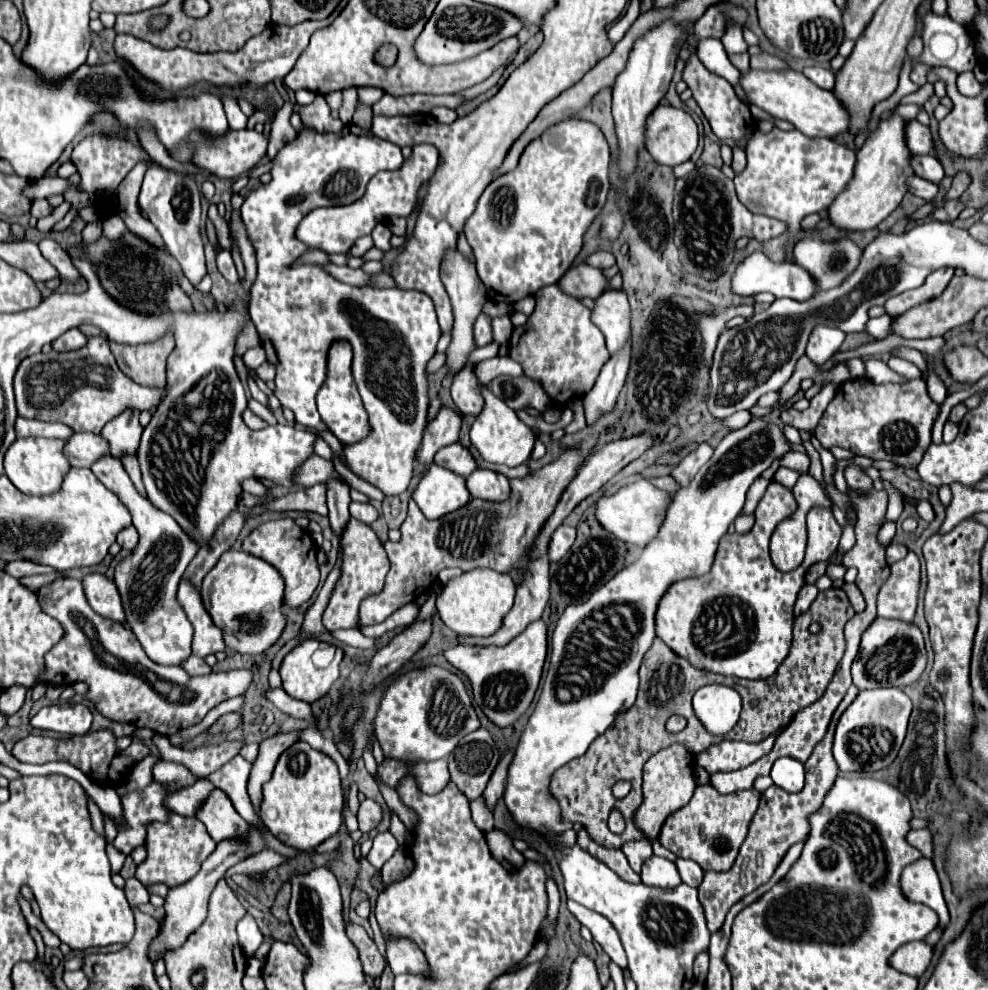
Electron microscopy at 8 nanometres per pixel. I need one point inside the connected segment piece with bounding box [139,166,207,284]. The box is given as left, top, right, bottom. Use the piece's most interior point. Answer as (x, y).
(171, 200)

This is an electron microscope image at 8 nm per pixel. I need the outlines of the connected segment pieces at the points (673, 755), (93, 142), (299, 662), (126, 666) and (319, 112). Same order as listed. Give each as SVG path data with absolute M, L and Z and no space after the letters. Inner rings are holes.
M671 744L671 746L663 748L661 752L657 752L655 756L651 756L651 760L645 762L645 768L643 768L643 804L635 812L635 824L639 830L645 832L647 840L657 838L659 828L661 828L663 820L669 816L669 812L675 812L681 806L685 806L691 800L695 788L697 788L697 784L695 784L693 754L689 754L689 750L685 746Z
M93 134L83 138L71 152L71 162L75 164L81 176L81 192L89 194L99 194L99 192L113 194L121 184L121 180L127 176L127 172L141 160L151 160L143 148L119 136L103 136L103 134Z
M305 640L305 642L297 644L283 658L283 662L279 666L279 674L281 674L281 680L283 680L283 690L289 696L299 698L299 700L309 702L309 704L319 700L321 696L325 696L329 692L329 688L333 686L333 682L339 678L339 664L341 664L343 652L339 648L337 648L337 654L335 652L336 646L319 640ZM334 655L335 660L333 660Z
M57 578L51 584L45 584L37 590L37 598L41 604L41 610L49 616L53 616L65 630L65 636L45 654L45 668L37 676L37 682L43 684L55 684L55 686L71 686L75 682L87 684L85 698L95 704L95 708L113 722L129 722L137 728L149 728L163 736L173 736L183 728L199 724L205 714L217 706L219 702L239 696L247 690L251 684L251 670L231 670L231 672L219 672L219 674L207 674L207 676L189 676L179 666L161 666L155 664L141 648L137 636L123 624L113 622L109 618L99 616L93 612L89 602L85 600L83 586L75 578Z
M317 96L313 104L301 106L301 110L297 112L301 114L303 124L313 126L317 132L339 132L341 130L341 122L331 116L331 108L323 96Z

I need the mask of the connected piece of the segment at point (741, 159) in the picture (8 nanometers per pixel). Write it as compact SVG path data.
M737 144L731 148L733 150L733 160L731 160L731 168L733 168L733 172L735 174L739 174L743 168L745 168L745 150L743 148L739 148Z

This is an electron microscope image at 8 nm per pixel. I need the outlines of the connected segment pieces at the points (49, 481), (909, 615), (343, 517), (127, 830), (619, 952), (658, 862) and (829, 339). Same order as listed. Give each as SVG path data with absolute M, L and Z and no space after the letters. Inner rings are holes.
M17 438L15 444L11 444L11 448L7 450L5 456L5 474L7 478L13 482L15 488L19 488L23 494L31 494L31 496L45 496L45 494L53 494L59 490L59 484L63 482L63 476L67 474L67 458L63 456L61 448L63 448L65 440L49 440L49 438Z
M909 552L889 568L891 574L877 596L877 614L889 620L913 622L919 594L919 560Z
M327 480L327 508L329 508L329 522L337 538L341 536L343 526L349 520L349 486L343 484L341 480Z
M157 762L155 768L153 768L153 780L149 786L141 788L141 790L135 790L135 792L127 792L125 796L121 796L121 806L123 806L123 820L125 820L125 826L121 826L117 830L117 838L113 842L113 846L117 850L121 850L123 854L131 854L137 846L143 846L145 844L145 836L147 836L146 827L147 824L157 820L157 822L167 822L169 818L169 808L163 806L165 804L165 798L181 788L187 788L187 786L193 786L197 780L197 776L183 764L175 764L175 762Z
M567 900L567 908L583 926L587 926L591 930L593 940L625 972L627 970L627 956L623 952L623 946L619 944L619 936L617 936L615 928L611 928L611 924L607 924L607 920L603 920L603 916L591 912L589 908L583 908L581 904L577 904L573 900Z
M651 856L643 864L641 880L646 885L663 889L675 888L681 882L677 866L673 862L669 862L669 860L657 858L657 856Z
M819 326L819 328L813 330L805 354L807 354L807 358L813 364L823 366L839 350L839 346L843 344L843 340L845 340L843 332L827 328L827 326Z

